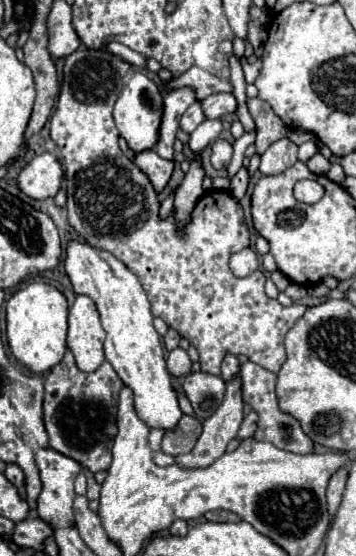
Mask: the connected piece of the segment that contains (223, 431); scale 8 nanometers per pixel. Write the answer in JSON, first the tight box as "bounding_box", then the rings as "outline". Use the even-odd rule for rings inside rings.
{"bounding_box":[177,374,243,468],"outline":[[[235,374],[227,380],[227,392],[221,406],[203,422],[203,432],[191,454],[177,456],[181,468],[205,468],[225,454],[227,444],[237,436],[243,420],[243,380]]]}

